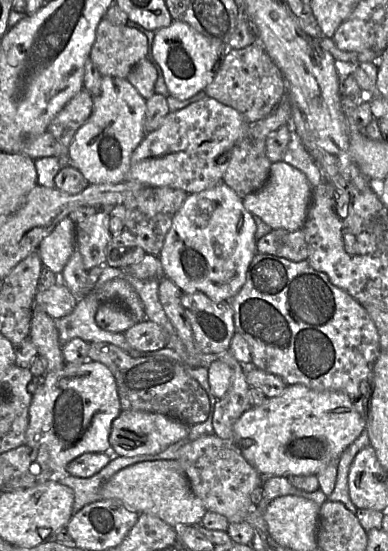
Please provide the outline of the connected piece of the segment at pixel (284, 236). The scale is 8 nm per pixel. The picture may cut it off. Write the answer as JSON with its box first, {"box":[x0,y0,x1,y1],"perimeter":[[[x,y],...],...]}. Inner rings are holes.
{"box":[256,229,308,262],"perimeter":[[[272,229],[256,241],[256,249],[261,254],[271,254],[293,262],[307,260],[308,257],[305,235],[301,229]]]}

